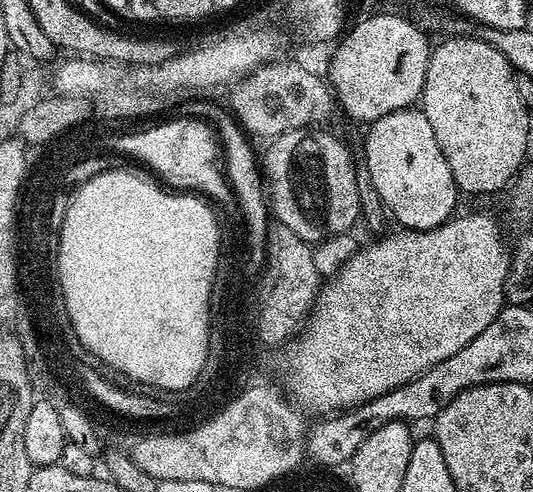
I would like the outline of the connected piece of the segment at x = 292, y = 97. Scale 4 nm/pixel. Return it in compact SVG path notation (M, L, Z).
M286 60L260 66L231 90L230 109L246 133L253 138L269 141L281 137L286 131L325 124L333 109L336 109L334 95L322 77L320 79L312 70Z

